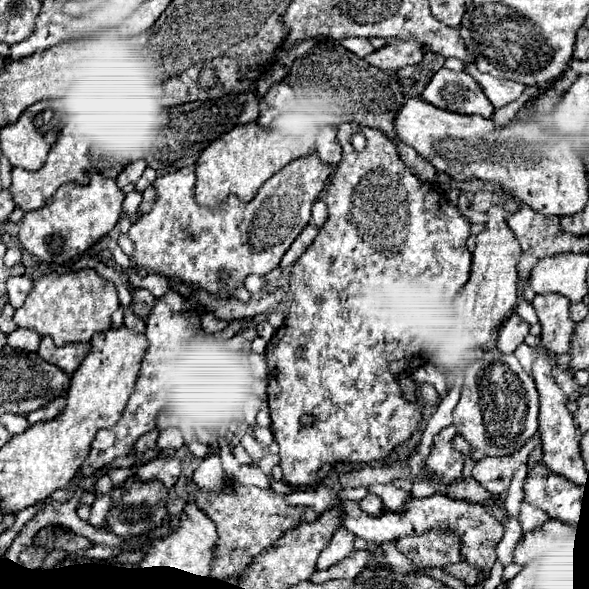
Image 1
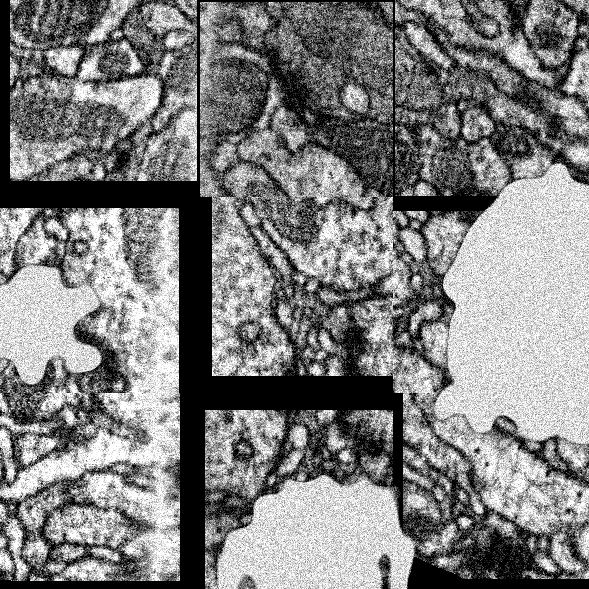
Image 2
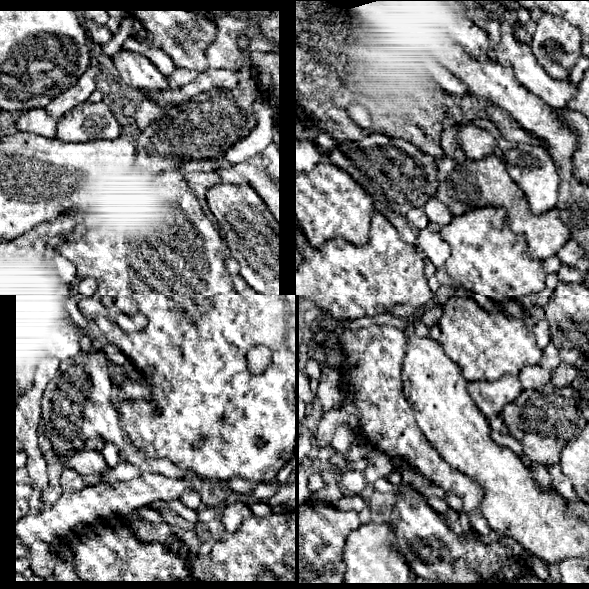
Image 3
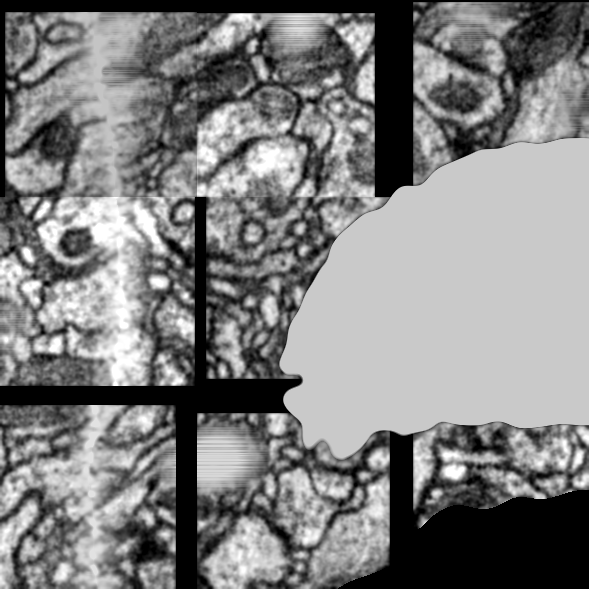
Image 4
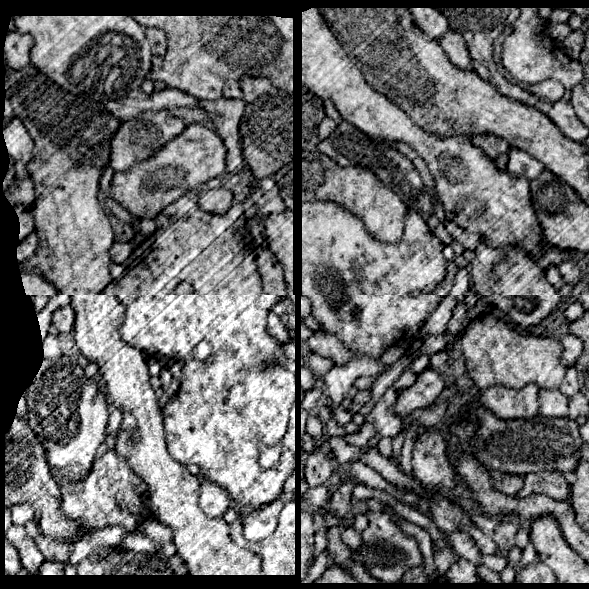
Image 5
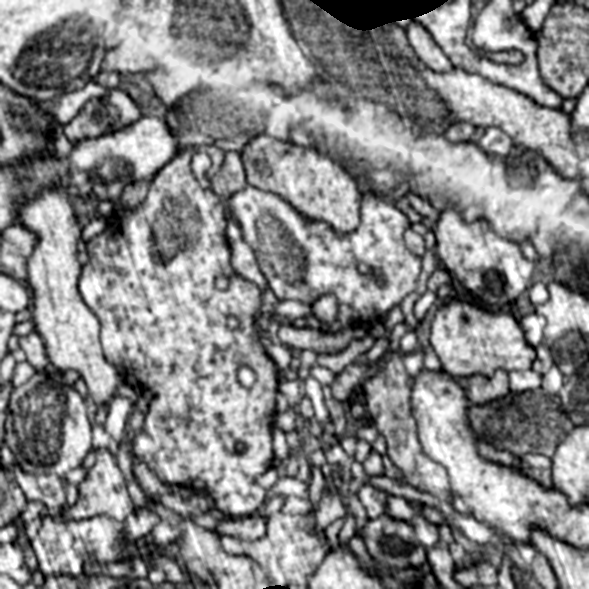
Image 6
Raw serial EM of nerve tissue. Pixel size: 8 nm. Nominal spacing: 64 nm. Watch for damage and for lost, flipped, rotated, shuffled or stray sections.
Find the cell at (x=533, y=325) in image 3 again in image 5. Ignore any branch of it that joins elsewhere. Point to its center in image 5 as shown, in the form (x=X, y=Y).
(x=572, y=347)

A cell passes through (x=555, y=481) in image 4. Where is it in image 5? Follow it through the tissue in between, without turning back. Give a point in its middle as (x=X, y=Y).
(x=57, y=551)

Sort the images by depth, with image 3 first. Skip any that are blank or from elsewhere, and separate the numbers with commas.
3, 2, 1, 6, 4, 5

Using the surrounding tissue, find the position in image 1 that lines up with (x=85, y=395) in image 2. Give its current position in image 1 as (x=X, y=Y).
(x=442, y=417)

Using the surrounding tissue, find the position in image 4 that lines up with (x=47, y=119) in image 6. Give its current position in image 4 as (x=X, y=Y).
(x=528, y=41)

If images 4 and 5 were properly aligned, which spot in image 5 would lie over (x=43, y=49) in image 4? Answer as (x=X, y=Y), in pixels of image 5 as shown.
(x=565, y=102)

